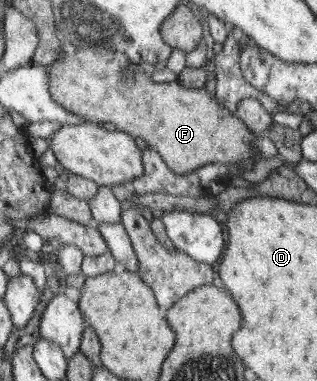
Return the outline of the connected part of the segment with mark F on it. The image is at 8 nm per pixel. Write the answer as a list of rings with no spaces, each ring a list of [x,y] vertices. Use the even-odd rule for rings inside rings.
[[[92,44],[89,49],[79,49],[76,48],[74,55],[72,57],[68,57],[68,53],[61,51],[59,55],[59,59],[55,59],[51,65],[46,66],[49,69],[49,74],[51,75],[51,93],[53,98],[59,104],[62,104],[66,109],[70,110],[72,113],[78,114],[82,116],[85,121],[92,121],[94,123],[104,124],[104,123],[114,123],[118,130],[121,132],[126,132],[130,134],[133,138],[140,137],[145,140],[148,146],[156,147],[160,152],[160,155],[163,157],[163,160],[167,163],[168,169],[174,173],[174,175],[186,175],[189,173],[193,173],[204,165],[208,165],[208,163],[224,163],[228,167],[232,165],[239,165],[239,163],[243,163],[243,161],[249,161],[251,157],[253,157],[253,153],[256,148],[251,146],[256,140],[256,137],[253,137],[253,133],[251,129],[236,115],[236,113],[232,113],[228,108],[225,108],[216,98],[215,95],[206,90],[205,86],[201,88],[187,88],[183,86],[177,80],[174,80],[170,83],[164,82],[154,82],[151,76],[148,73],[140,72],[140,71],[131,71],[129,69],[129,65],[134,64],[129,61],[129,57],[125,53],[120,53],[119,51],[113,51],[111,48],[103,47],[101,44]]]

